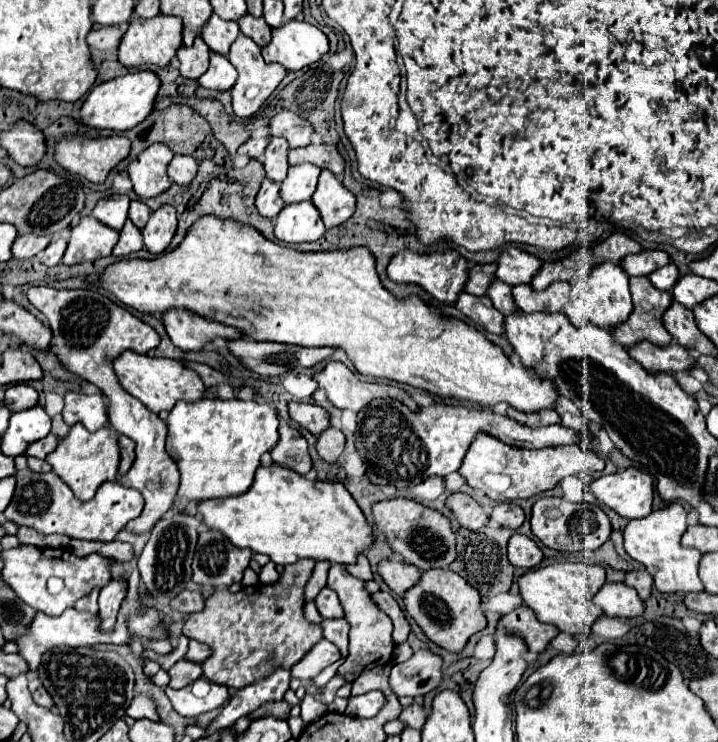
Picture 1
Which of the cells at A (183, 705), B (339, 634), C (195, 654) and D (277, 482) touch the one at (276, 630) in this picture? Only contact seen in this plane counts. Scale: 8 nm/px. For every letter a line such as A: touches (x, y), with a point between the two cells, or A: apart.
A: touches (217, 682)
B: touches (322, 630)
C: touches (205, 644)
D: touches (302, 558)

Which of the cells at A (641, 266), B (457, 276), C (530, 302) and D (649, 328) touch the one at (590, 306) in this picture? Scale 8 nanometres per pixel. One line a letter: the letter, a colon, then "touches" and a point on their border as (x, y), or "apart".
A: touches (624, 270)
B: apart
C: touches (567, 301)
D: touches (632, 305)

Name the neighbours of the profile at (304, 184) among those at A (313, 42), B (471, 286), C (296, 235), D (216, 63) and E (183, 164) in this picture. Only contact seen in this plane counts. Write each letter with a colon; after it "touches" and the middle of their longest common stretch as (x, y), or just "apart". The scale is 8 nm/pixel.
A: apart
B: apart
C: touches (298, 202)
D: apart
E: apart

